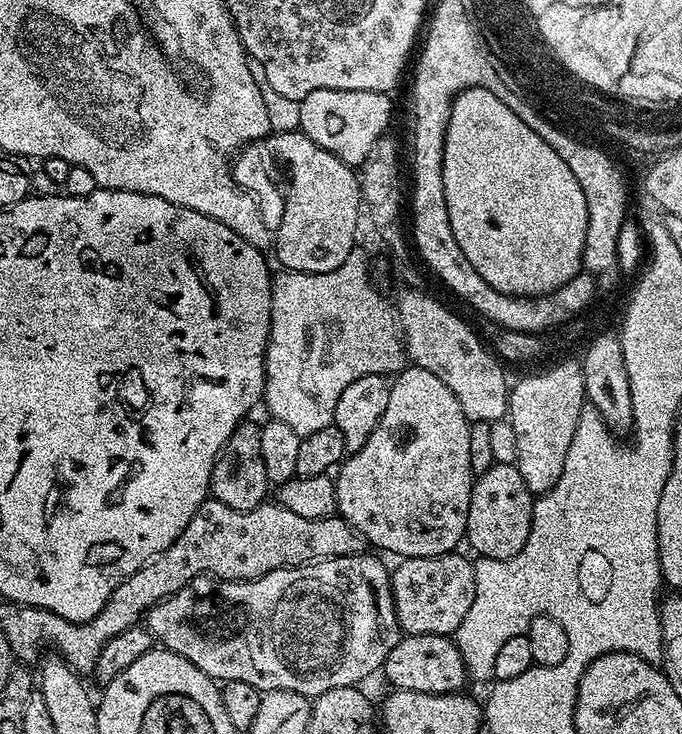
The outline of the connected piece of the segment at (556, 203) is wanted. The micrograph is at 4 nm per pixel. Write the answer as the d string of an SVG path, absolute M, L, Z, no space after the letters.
M470 89L459 92L452 101L452 109L448 111L448 125L444 135L444 157L442 158L442 190L445 191L445 212L449 215L450 229L454 232L454 241L461 247L466 262L493 287L494 291L504 295L525 298L544 298L547 292L556 292L563 284L568 284L581 271L584 262L584 243L586 242L586 226L588 225L588 207L586 194L582 194L582 186L578 186L572 176L568 176L568 168L560 164L553 151L544 148L504 104L496 104L496 98L487 96L481 89Z

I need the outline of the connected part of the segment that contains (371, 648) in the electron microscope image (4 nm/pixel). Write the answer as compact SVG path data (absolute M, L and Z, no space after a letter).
M357 554L355 556L335 556L329 560L313 560L311 564L299 564L297 568L283 568L274 570L262 578L253 580L221 580L215 576L195 576L194 579L182 590L170 594L162 602L155 604L146 613L146 627L157 641L160 640L169 652L177 652L182 658L186 658L198 670L202 670L217 682L225 680L237 680L238 682L250 682L262 694L270 690L290 690L309 698L315 698L326 694L326 690L335 688L351 688L359 685L359 680L367 678L371 672L379 673L386 662L386 654L394 650L394 646L402 638L400 623L396 620L394 610L394 598L392 597L392 578L389 565L384 565L379 560L381 557L368 556L369 554Z

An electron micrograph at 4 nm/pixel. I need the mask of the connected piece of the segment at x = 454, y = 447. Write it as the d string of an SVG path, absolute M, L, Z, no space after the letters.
M415 366L405 367L391 381L390 402L386 402L386 414L382 414L378 426L374 426L374 434L370 434L362 450L351 453L339 465L334 479L336 482L336 512L355 532L360 533L371 547L373 544L374 547L381 548L381 550L376 549L381 553L393 552L396 558L407 558L409 556L445 556L447 552L457 551L461 547L459 544L462 544L465 539L464 531L470 510L470 494L474 477L470 470L470 421L462 414L462 406L458 406L458 398L450 394L450 386L446 386L442 378L430 374L430 370L422 370Z

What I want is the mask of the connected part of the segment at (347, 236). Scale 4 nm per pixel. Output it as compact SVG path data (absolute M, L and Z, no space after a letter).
M278 132L269 135L267 147L281 165L288 167L288 184L283 189L285 209L282 224L274 232L274 253L280 259L279 267L290 272L326 274L326 270L338 270L342 262L357 247L356 227L362 218L362 208L358 203L358 176L353 165L342 162L330 150L322 150L305 132Z

